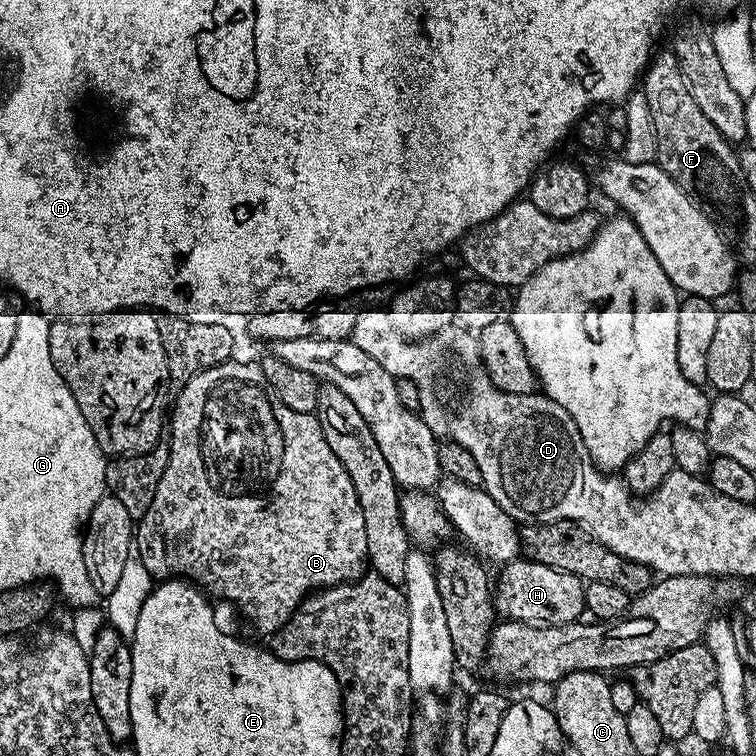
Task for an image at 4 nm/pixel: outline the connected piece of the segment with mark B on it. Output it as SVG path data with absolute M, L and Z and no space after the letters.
M233 358L187 377L182 387L184 389L180 397L177 400L175 397L170 408L172 440L167 441L168 461L162 482L158 482L158 490L154 490L154 502L150 502L150 510L146 510L134 528L134 540L138 544L142 563L152 575L153 581L183 578L217 601L229 600L246 619L256 623L257 630L264 638L271 637L294 615L296 607L304 601L305 596L322 588L332 588L336 584L348 584L369 571L362 506L358 506L354 482L350 482L350 474L346 474L342 462L338 462L338 454L330 450L330 442L326 442L326 434L322 434L319 419L311 412L290 410L290 406L283 404L278 394L274 394L270 382L266 382L266 374L262 374L259 363L247 364L244 360Z

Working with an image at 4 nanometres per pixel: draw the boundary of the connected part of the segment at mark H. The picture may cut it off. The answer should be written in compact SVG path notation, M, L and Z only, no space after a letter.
M527 558L505 563L499 570L500 581L494 584L494 607L504 620L522 620L526 624L541 626L566 625L579 621L585 615L585 581L579 576L554 570Z

